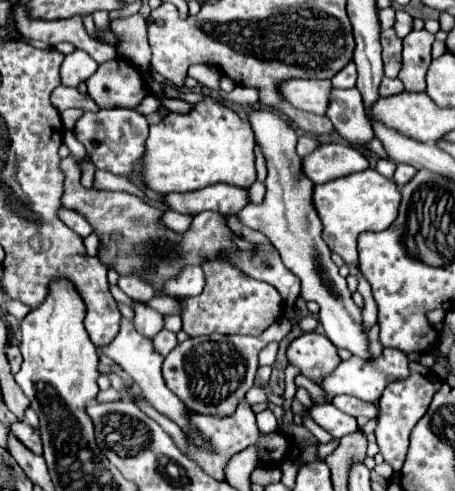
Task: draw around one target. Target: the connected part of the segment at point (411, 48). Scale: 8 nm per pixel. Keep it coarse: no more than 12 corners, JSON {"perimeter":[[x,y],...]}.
{"perimeter":[[411,31],[403,39],[399,79],[423,93],[435,35]]}

